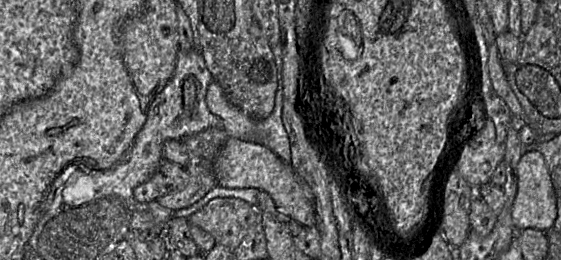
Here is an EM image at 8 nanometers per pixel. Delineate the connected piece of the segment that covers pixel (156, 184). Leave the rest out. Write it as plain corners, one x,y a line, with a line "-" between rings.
162,159
154,175
148,181
138,185
133,195
140,205
147,205
161,196
182,189
186,182
185,166

